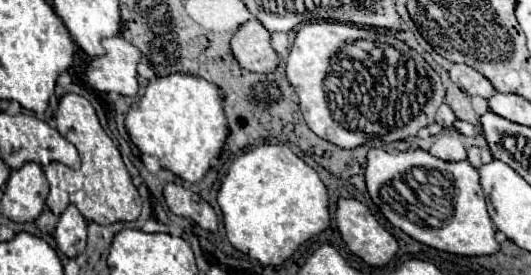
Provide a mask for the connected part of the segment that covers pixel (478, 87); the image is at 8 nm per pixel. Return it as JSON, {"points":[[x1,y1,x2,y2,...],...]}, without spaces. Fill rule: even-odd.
{"points":[[453,65,449,69,449,77,451,81,465,93,469,93,471,97,491,97,495,93,493,85,475,69,467,67,467,65]]}

